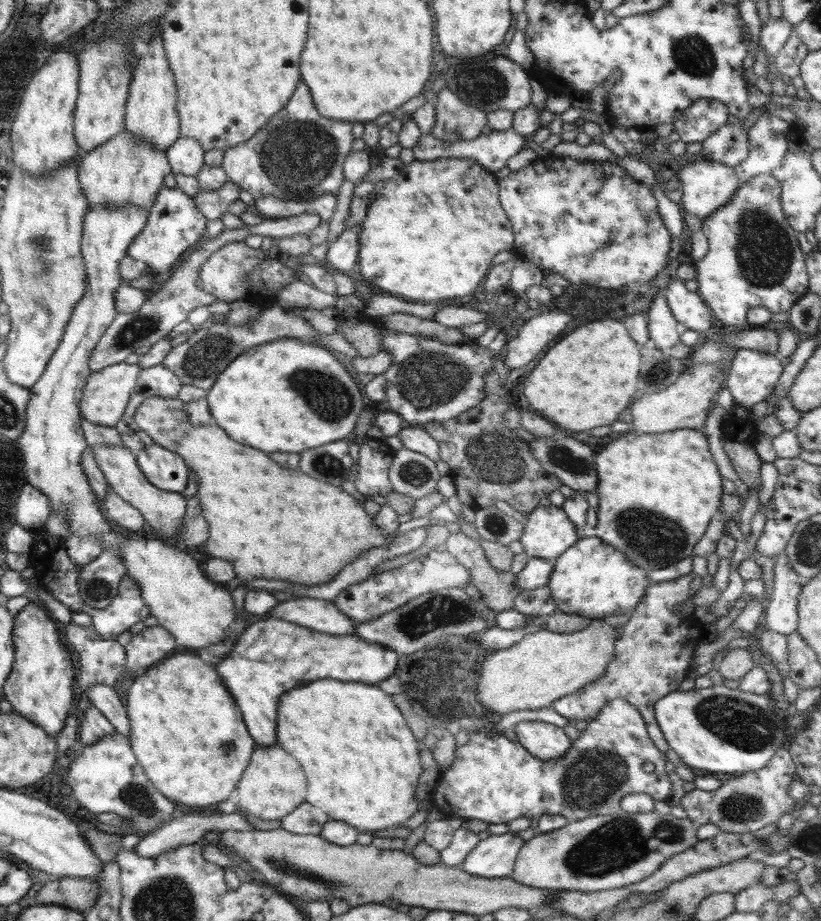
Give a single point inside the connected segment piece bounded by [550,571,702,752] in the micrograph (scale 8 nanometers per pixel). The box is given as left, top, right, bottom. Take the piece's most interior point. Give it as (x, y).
(653, 651)

